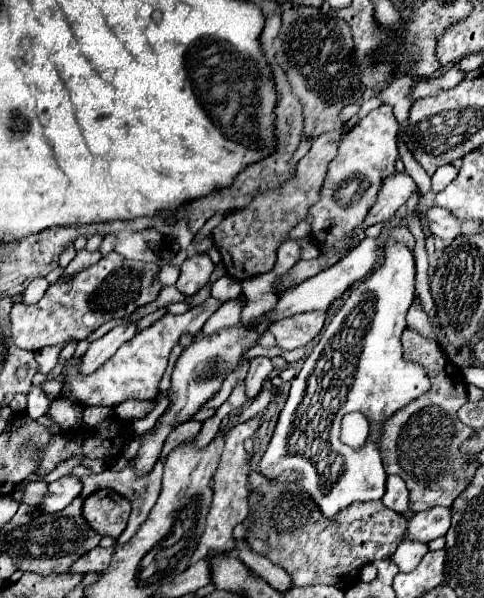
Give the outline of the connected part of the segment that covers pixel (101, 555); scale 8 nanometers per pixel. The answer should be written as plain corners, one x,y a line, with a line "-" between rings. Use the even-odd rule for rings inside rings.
97,546
95,550
91,550
91,554
85,554
83,558
79,558
79,562
75,562
75,566
69,572
79,572
79,574
103,572
111,564
113,554
115,554
115,546
111,546
111,548

